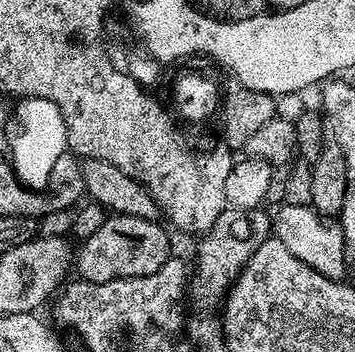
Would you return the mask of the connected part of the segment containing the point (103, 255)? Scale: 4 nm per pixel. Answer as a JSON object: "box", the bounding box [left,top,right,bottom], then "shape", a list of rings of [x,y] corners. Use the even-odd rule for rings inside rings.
{"box":[74,216,170,283],"shape":[[[109,216],[108,221],[102,223],[102,227],[98,227],[98,231],[94,231],[94,235],[90,235],[79,246],[80,254],[74,257],[75,272],[77,269],[80,272],[77,274],[83,280],[94,283],[154,275],[154,271],[158,271],[158,267],[162,267],[162,263],[166,263],[170,256],[169,230],[158,222],[147,217]]]}

